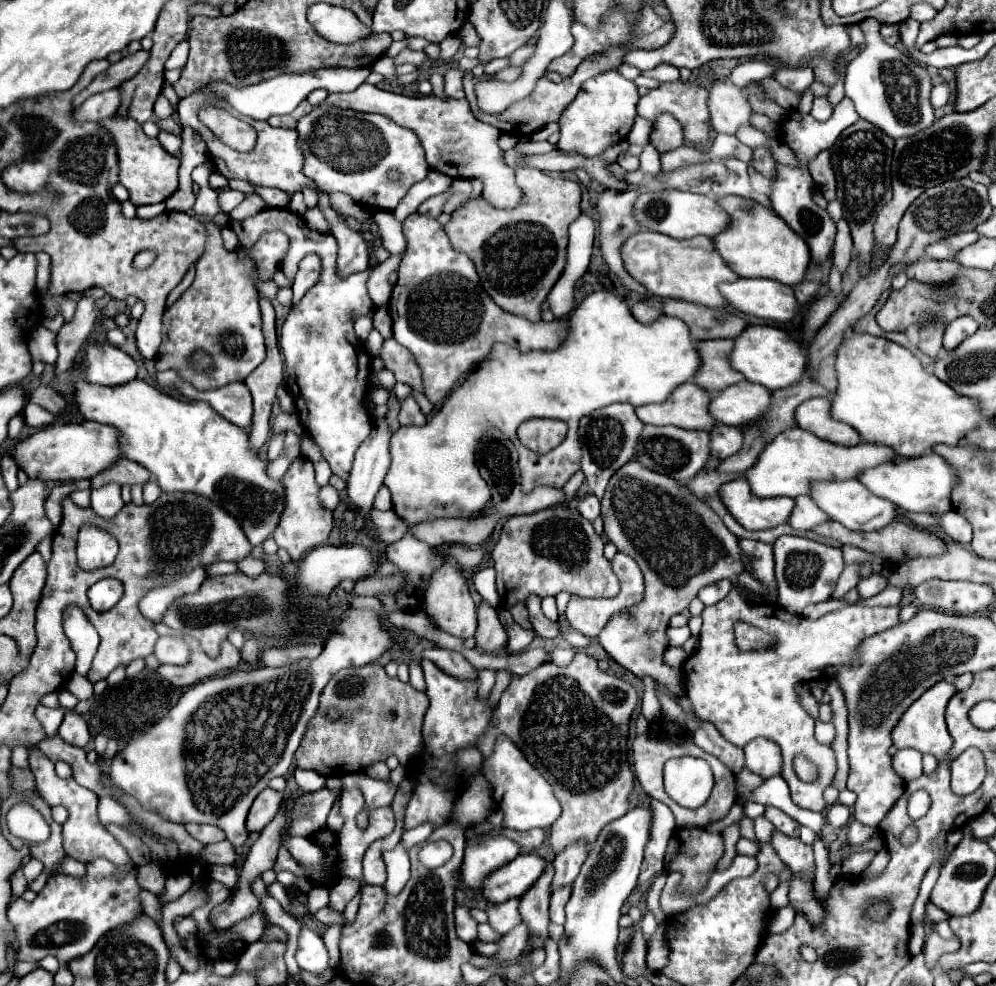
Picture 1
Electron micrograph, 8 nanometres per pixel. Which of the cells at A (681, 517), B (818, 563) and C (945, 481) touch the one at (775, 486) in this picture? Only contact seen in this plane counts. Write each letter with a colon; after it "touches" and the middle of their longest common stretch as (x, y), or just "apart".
A: apart
B: apart
C: touches (875, 466)

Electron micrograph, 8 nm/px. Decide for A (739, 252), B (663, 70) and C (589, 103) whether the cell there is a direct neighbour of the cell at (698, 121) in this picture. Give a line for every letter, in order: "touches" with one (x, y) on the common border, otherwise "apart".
A: apart
B: touches (669, 81)
C: touches (636, 106)

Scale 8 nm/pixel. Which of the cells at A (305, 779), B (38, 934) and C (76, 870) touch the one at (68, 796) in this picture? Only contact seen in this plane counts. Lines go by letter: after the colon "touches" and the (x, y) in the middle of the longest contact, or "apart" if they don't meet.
A: apart
B: touches (110, 861)
C: touches (75, 859)

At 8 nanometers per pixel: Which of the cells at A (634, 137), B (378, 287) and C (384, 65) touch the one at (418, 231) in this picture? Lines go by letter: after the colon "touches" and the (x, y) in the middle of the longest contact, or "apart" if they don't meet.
A: apart
B: touches (390, 295)
C: apart

